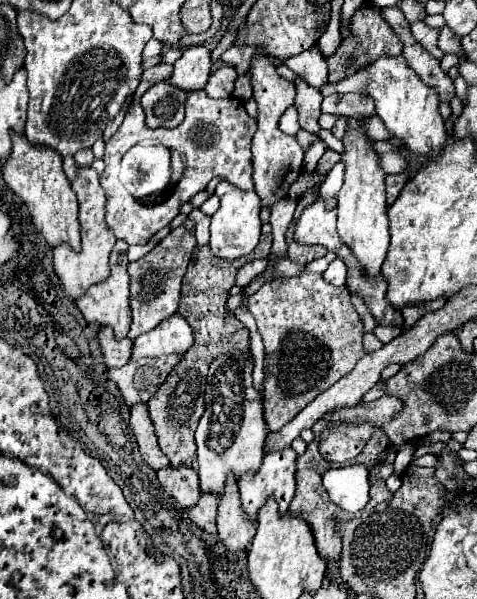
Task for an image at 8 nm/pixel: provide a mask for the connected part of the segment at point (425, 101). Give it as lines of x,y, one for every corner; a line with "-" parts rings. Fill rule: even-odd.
403,56
395,58
379,58
375,60
367,70
361,70
353,76
347,76
343,82
327,82
319,88
323,96
329,94
343,94
343,92
361,92
367,90
369,96
375,102
377,116
385,122
387,130
395,136
401,138
403,144
421,156
433,158
447,142
447,132
445,132
445,122
439,114
439,94
437,88
431,88
423,84
423,80
407,66

